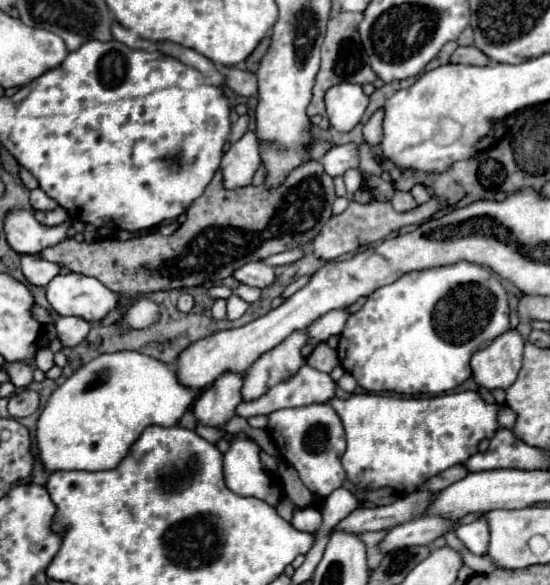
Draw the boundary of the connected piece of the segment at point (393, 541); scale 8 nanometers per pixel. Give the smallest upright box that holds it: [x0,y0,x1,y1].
[380,516,458,552]

